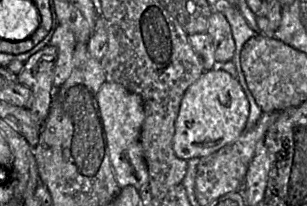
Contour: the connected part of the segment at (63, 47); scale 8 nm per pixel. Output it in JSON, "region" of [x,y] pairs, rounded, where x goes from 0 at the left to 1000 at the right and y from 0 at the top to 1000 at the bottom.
{"region":[[[182,87],[163,199],[163,214],[182,233],[182,291],[173,359],[173,413],[182,432],[208,408],[235,350],[238,262],[248,204],[225,136],[202,117],[189,117]]]}

